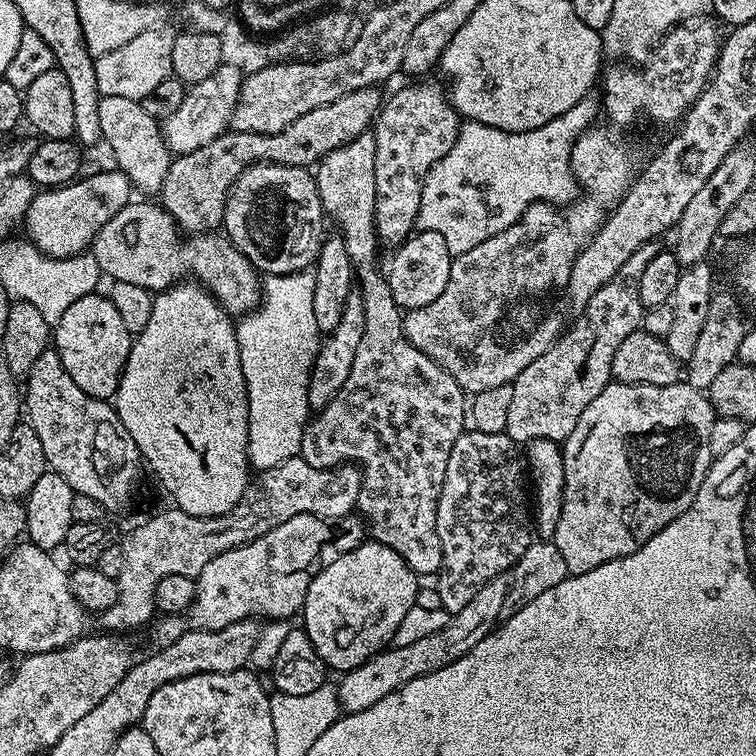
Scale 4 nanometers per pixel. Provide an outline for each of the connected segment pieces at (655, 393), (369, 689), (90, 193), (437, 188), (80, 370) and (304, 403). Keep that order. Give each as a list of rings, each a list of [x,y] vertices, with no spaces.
[[[610,382],[602,390],[602,394],[598,394],[598,398],[594,398],[594,402],[590,402],[590,406],[586,406],[586,410],[582,410],[582,418],[578,418],[578,426],[574,426],[574,430],[570,430],[570,434],[562,442],[564,453],[562,512],[554,534],[550,537],[551,543],[558,546],[558,551],[562,554],[562,559],[565,560],[571,575],[586,574],[606,562],[614,562],[634,554],[634,550],[646,546],[646,542],[650,542],[650,538],[654,538],[654,534],[658,534],[658,530],[670,526],[670,522],[674,522],[674,518],[678,518],[686,510],[692,508],[694,498],[714,459],[710,450],[710,426],[714,426],[716,417],[716,411],[712,409],[707,395],[699,388],[691,388],[687,382],[677,382],[670,386]]]
[[[495,576],[490,582],[486,582],[486,586],[482,586],[482,590],[478,590],[478,594],[474,594],[474,598],[470,598],[468,605],[449,615],[442,630],[422,638],[419,642],[413,642],[411,646],[401,648],[389,646],[383,652],[377,652],[375,656],[362,662],[362,666],[343,673],[339,677],[340,684],[335,685],[341,709],[345,713],[366,710],[366,706],[374,706],[374,702],[386,698],[386,694],[406,686],[406,682],[422,678],[422,674],[434,674],[434,670],[442,670],[442,666],[450,666],[450,662],[474,650],[474,646],[478,646],[478,642],[482,642],[482,638],[486,638],[489,632],[497,627],[507,589],[508,576]]]
[[[111,171],[96,172],[93,176],[84,174],[60,188],[45,188],[35,193],[22,224],[23,227],[28,227],[27,239],[37,250],[54,259],[77,255],[81,248],[76,232],[84,228],[84,220],[80,216],[96,216],[100,208],[115,210],[130,203],[131,196],[128,195],[133,195],[134,192],[132,183],[125,178],[123,172]]]
[[[586,98],[582,102],[578,102],[578,106],[570,106],[570,110],[566,110],[566,114],[558,114],[558,118],[554,118],[550,122],[546,122],[546,126],[538,126],[538,130],[530,130],[529,132],[503,132],[497,128],[491,128],[485,124],[465,123],[461,127],[460,134],[454,146],[450,150],[450,154],[446,154],[441,158],[431,170],[428,172],[427,178],[422,186],[422,198],[420,199],[420,209],[418,210],[417,225],[423,231],[437,232],[442,234],[442,238],[446,238],[446,246],[451,250],[453,257],[466,254],[466,250],[474,250],[474,246],[478,246],[478,242],[486,242],[486,238],[494,238],[498,234],[502,234],[502,230],[506,230],[514,222],[518,222],[518,218],[522,213],[530,207],[531,204],[554,204],[557,206],[567,206],[577,199],[578,181],[576,174],[572,170],[572,146],[581,134],[593,127],[596,116],[596,104],[592,98]]]
[[[93,294],[78,298],[72,306],[67,307],[59,321],[54,324],[54,349],[66,368],[66,374],[70,374],[75,385],[86,394],[90,394],[95,400],[111,401],[116,395],[120,385],[120,377],[124,374],[126,358],[132,349],[133,333],[126,330],[122,323],[122,317],[114,302],[108,300],[107,295]]]
[[[305,270],[285,276],[265,275],[258,307],[236,324],[236,337],[242,358],[242,374],[248,395],[248,462],[253,469],[273,468],[300,455],[304,425],[310,419],[308,375],[316,356],[318,333],[314,322],[315,271]]]

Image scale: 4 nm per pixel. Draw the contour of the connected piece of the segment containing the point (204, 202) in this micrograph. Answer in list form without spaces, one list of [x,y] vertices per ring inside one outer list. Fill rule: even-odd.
[[[376,86],[354,90],[326,106],[318,106],[318,110],[310,114],[302,114],[298,122],[274,134],[229,130],[198,150],[179,153],[166,174],[166,182],[162,182],[159,203],[185,233],[208,234],[219,229],[224,222],[231,188],[244,170],[262,162],[311,169],[331,151],[338,150],[373,127],[376,113],[382,107],[380,91]]]

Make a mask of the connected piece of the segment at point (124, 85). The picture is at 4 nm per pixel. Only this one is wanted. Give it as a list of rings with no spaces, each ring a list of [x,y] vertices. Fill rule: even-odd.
[[[149,30],[130,38],[126,46],[109,47],[109,52],[95,57],[98,90],[101,96],[130,98],[142,101],[164,79],[172,76],[173,37],[163,36],[160,30]]]

